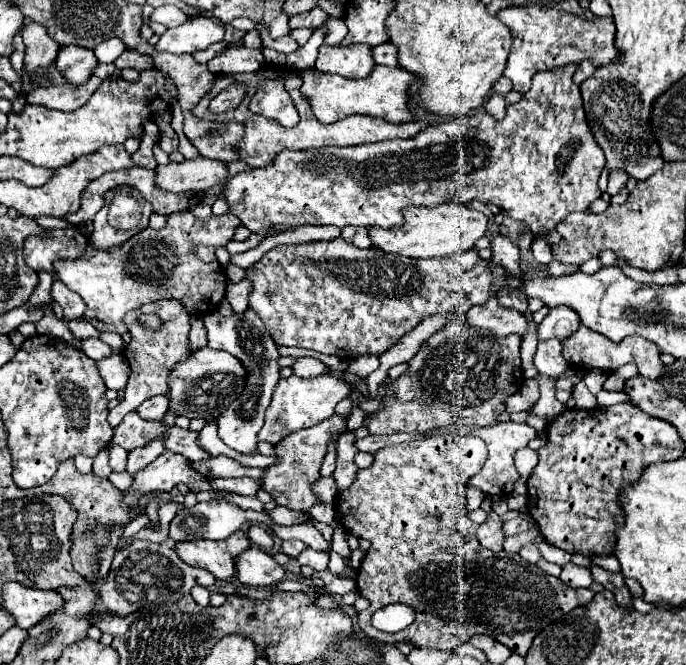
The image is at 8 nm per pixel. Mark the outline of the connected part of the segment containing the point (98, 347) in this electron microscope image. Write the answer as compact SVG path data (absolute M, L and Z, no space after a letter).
M85 339L81 341L81 349L93 359L93 361L101 361L113 355L113 349L101 341L101 339Z

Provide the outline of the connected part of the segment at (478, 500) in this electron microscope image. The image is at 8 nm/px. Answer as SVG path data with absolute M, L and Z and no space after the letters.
M468 486L465 493L465 507L471 511L478 509L485 497L485 493L480 489Z

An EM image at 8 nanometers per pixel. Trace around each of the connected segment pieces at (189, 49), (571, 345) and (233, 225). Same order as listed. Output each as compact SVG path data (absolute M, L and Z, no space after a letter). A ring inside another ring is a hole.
M189 17L183 25L167 29L155 49L169 53L195 53L223 41L223 35L223 27L213 23L209 17Z
M579 325L579 329L571 337L563 339L563 357L571 365L597 367L597 369L603 369L603 371L615 371L617 367L621 367L625 363L635 363L637 369L639 369L639 375L643 375L647 379L659 379L661 377L663 363L661 363L659 355L661 355L659 347L655 347L655 343L649 343L643 337L631 335L627 339L619 341L619 343L613 343L613 341L605 339L603 335L591 331L589 327L583 327L583 325Z
M179 211L167 217L165 229L157 231L147 227L119 247L99 251L89 243L81 259L63 259L55 263L55 273L59 281L87 303L85 321L99 331L125 335L128 332L123 323L125 313L139 309L143 303L177 299L189 313L215 311L227 289L227 277L215 251L233 239L237 227L239 219L231 213L197 219L191 211Z

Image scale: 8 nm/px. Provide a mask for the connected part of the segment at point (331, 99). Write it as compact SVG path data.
M375 65L371 75L363 79L345 79L341 75L329 75L317 69L307 69L301 71L301 79L301 93L309 101L315 117L321 123L335 123L347 115L369 115L391 123L407 123L413 117L407 107L407 89L415 75L405 71L403 67Z

